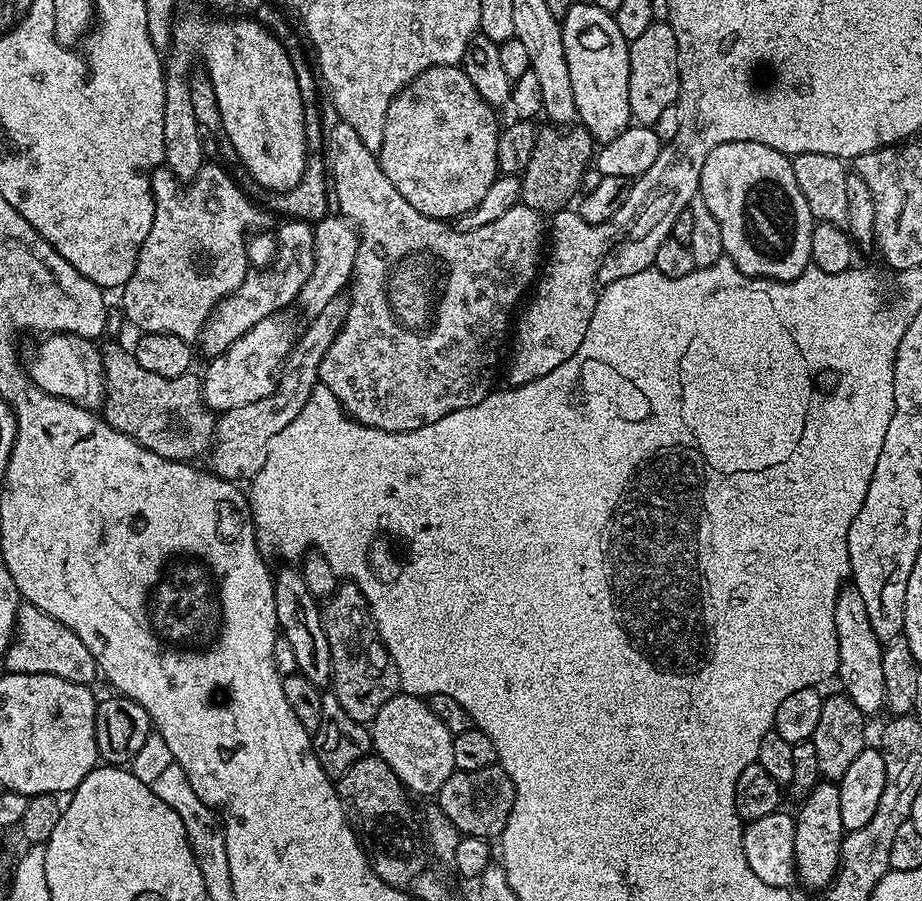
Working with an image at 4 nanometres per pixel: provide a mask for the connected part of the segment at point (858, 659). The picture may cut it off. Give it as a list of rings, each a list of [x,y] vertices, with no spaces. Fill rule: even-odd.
[[[854,586],[841,588],[838,602],[834,602],[834,630],[838,630],[838,670],[836,676],[842,687],[843,695],[858,706],[865,717],[872,718],[879,708],[885,707],[886,682],[882,678],[882,654],[884,644],[874,634],[870,626],[870,616],[866,614],[866,602]]]

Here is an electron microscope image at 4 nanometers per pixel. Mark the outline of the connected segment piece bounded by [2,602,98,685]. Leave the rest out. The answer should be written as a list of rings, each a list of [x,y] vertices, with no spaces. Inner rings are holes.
[[[24,602],[21,603],[16,615],[16,633],[12,636],[12,644],[8,652],[2,657],[2,664],[8,672],[18,674],[54,674],[58,678],[66,678],[66,682],[78,682],[79,684],[91,685],[92,679],[98,676],[96,659],[82,638],[74,634],[58,618],[50,618],[38,606]]]

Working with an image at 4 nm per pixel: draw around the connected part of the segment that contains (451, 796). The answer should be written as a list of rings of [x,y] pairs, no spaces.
[[[493,762],[482,770],[452,772],[438,794],[438,802],[442,810],[446,810],[446,818],[450,818],[463,835],[496,838],[504,831],[515,797],[514,782],[510,782],[506,770],[499,763]]]

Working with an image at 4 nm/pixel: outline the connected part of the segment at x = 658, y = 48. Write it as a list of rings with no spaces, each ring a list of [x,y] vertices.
[[[654,22],[628,45],[630,54],[630,110],[632,119],[640,126],[655,126],[666,106],[680,98],[680,67],[678,38],[667,22]]]

